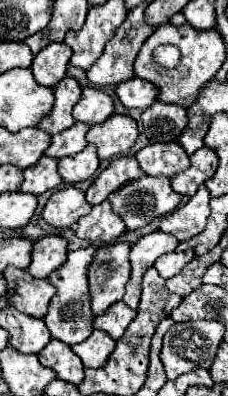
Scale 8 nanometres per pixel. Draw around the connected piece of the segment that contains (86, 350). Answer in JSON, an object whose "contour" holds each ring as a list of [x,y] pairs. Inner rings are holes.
{"contour":[[[94,329],[92,335],[86,341],[74,345],[72,351],[82,359],[84,367],[98,369],[98,367],[104,367],[108,363],[108,357],[114,351],[114,345],[116,343],[114,343],[114,339],[110,339],[110,335]]]}

